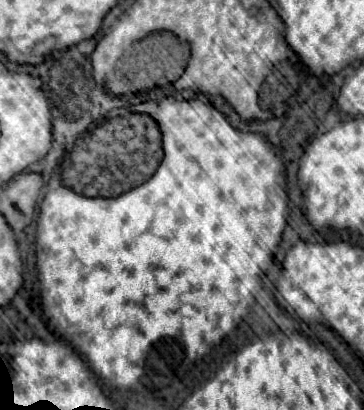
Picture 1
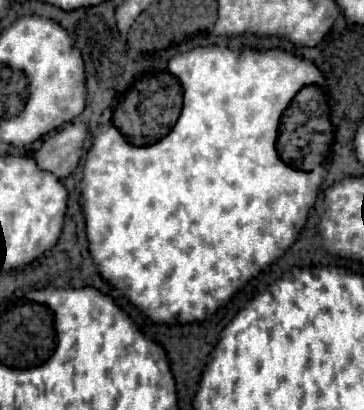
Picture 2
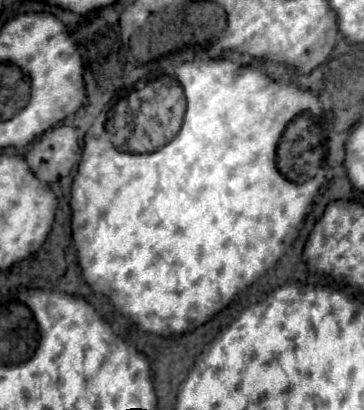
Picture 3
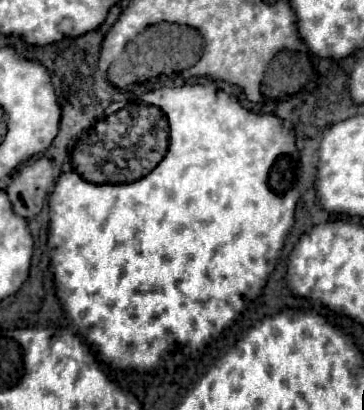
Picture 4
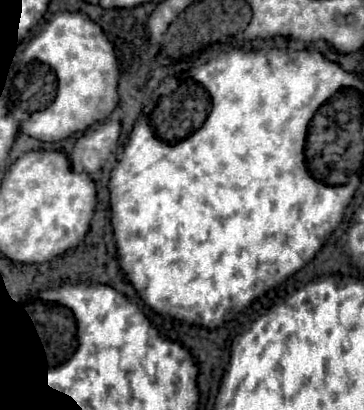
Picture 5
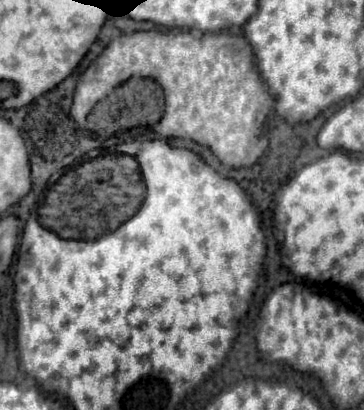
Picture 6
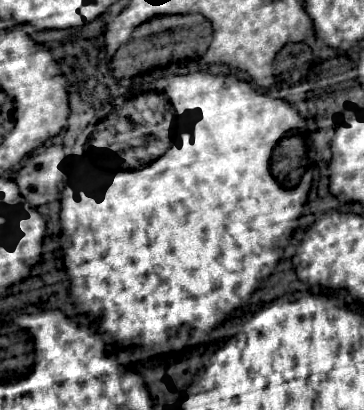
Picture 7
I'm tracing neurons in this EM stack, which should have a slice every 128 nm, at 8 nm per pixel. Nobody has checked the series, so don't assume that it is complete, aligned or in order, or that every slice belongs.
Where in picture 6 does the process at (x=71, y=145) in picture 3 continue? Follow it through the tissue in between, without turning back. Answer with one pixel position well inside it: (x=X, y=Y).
(x=0, y=243)

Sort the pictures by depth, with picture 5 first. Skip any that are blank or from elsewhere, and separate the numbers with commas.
5, 2, 3, 7, 4, 1, 6

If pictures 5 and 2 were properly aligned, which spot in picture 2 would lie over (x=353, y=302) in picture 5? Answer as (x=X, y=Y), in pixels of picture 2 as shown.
(x=340, y=278)

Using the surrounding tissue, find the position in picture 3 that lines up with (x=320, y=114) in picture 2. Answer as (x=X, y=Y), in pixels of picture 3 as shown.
(x=325, y=120)

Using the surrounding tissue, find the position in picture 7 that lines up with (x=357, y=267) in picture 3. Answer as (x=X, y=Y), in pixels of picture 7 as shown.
(x=360, y=259)

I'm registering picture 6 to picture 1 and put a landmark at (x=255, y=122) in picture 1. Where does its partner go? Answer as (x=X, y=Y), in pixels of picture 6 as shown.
(x=243, y=152)

